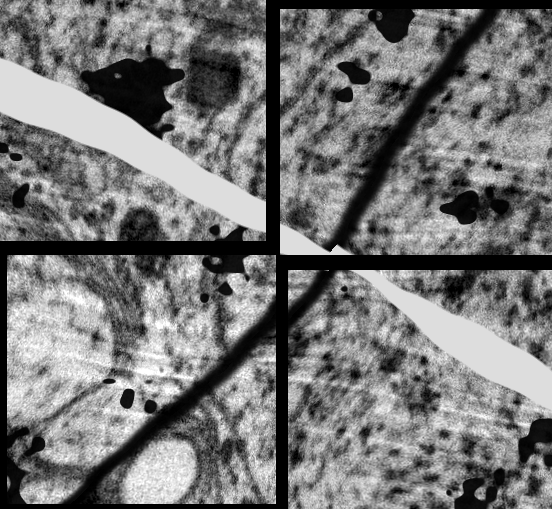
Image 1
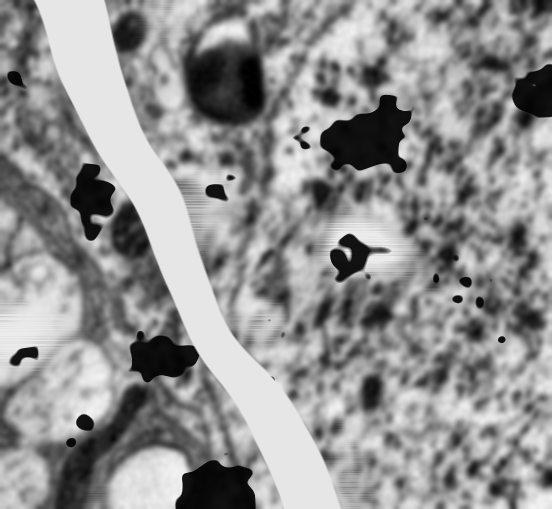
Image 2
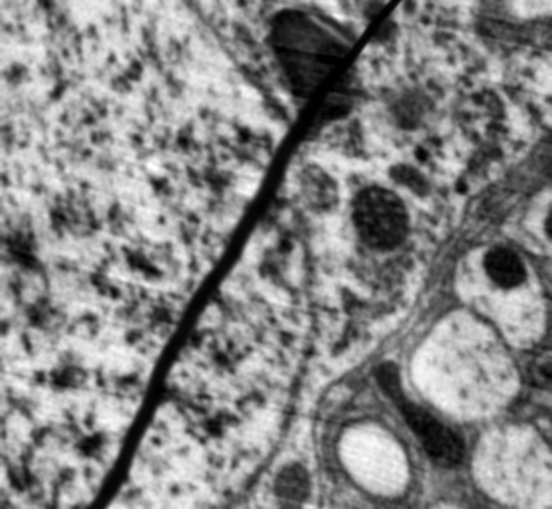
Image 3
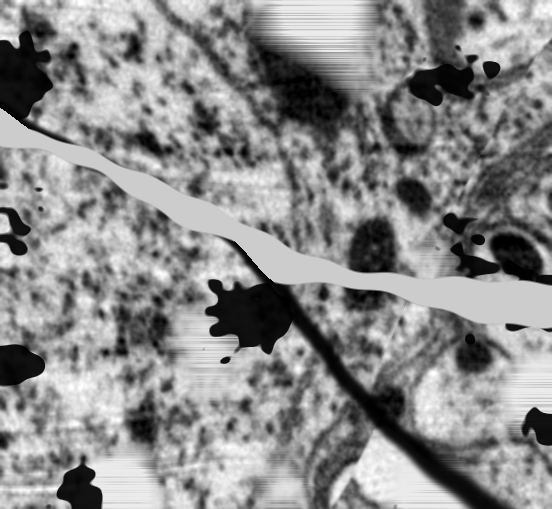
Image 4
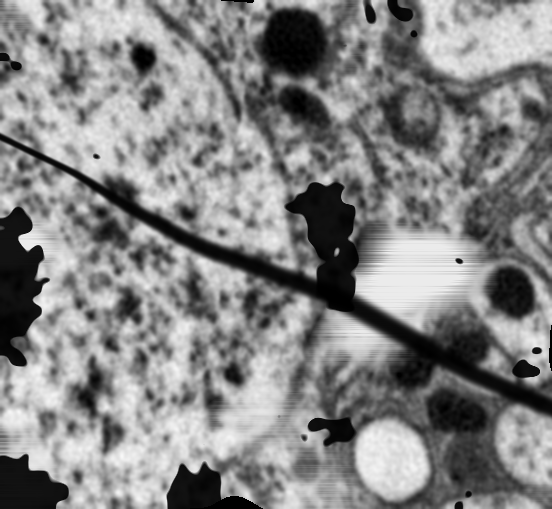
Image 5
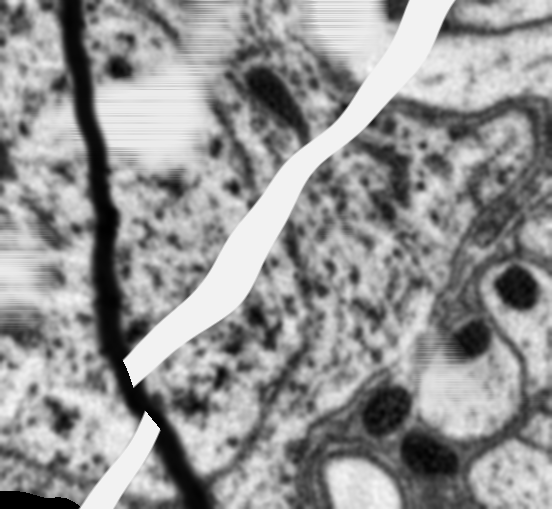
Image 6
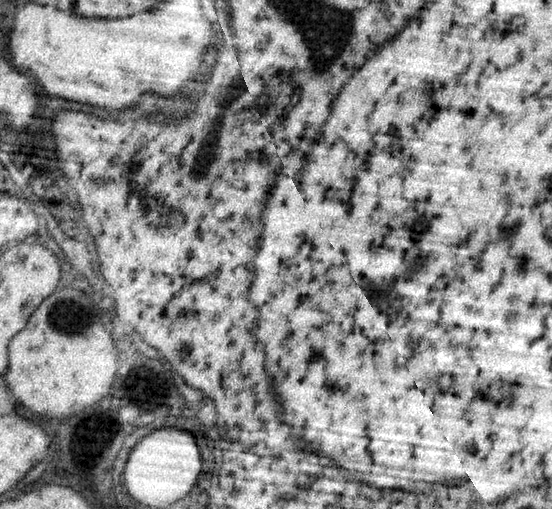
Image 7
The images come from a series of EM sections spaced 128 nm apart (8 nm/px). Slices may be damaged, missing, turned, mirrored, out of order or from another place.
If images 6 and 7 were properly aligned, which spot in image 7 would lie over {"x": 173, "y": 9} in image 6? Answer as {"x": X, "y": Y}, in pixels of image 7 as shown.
{"x": 349, "y": 34}

